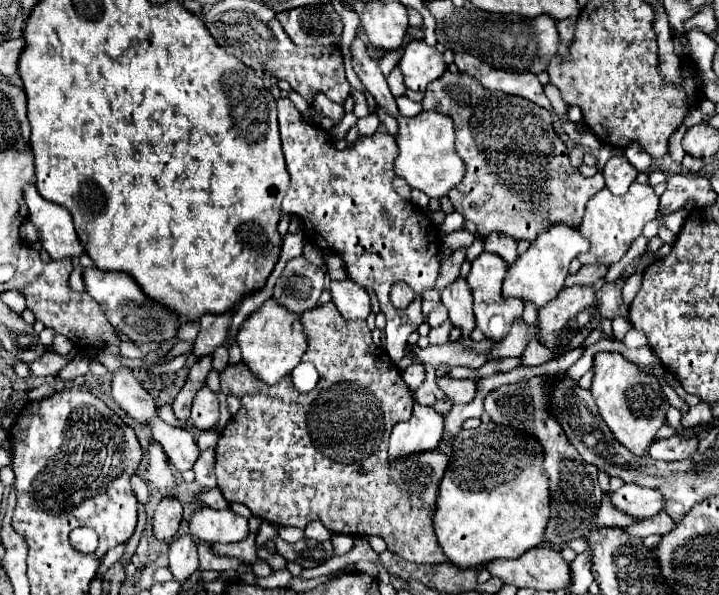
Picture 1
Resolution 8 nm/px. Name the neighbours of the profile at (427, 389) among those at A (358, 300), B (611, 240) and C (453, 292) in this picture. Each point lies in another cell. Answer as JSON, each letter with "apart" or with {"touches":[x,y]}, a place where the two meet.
{"A":"apart","B":"apart","C":"apart"}

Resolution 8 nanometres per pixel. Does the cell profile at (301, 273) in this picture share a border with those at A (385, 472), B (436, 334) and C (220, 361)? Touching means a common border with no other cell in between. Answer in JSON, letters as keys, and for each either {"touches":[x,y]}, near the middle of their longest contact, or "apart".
{"A":{"touches":[309,309]},"B":"apart","C":"apart"}

